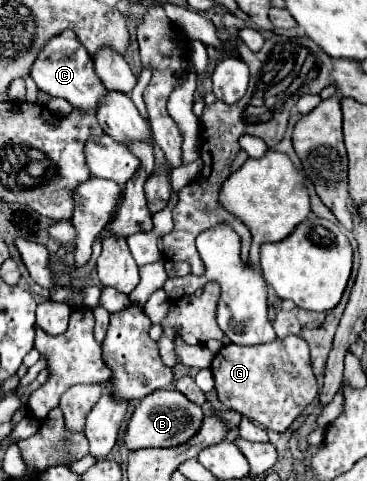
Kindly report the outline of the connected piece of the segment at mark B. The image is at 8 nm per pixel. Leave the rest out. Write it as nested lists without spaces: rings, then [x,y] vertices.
[[[155,390],[149,396],[145,396],[133,410],[133,416],[123,436],[123,444],[127,450],[181,446],[185,444],[185,440],[191,440],[197,434],[201,422],[203,422],[201,406],[189,402],[179,390]]]

